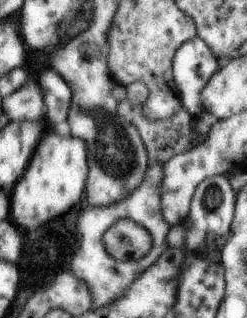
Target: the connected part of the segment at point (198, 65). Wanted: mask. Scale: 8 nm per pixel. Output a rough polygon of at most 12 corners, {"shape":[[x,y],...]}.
{"shape":[[199,37],[173,57],[172,75],[182,106],[204,111],[201,91],[219,68]]}

